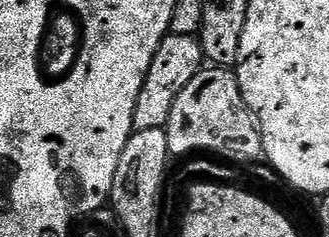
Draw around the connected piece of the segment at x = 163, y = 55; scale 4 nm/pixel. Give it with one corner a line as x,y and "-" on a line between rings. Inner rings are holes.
168,34
161,46
157,46
157,54
153,54
153,62
149,62
149,74
145,74
141,94
137,94
137,108
133,110
135,131
166,129
169,110
173,110
177,94
181,94
181,90
185,90
185,86
189,86
189,82
193,82
195,75
204,67
205,57
198,36

